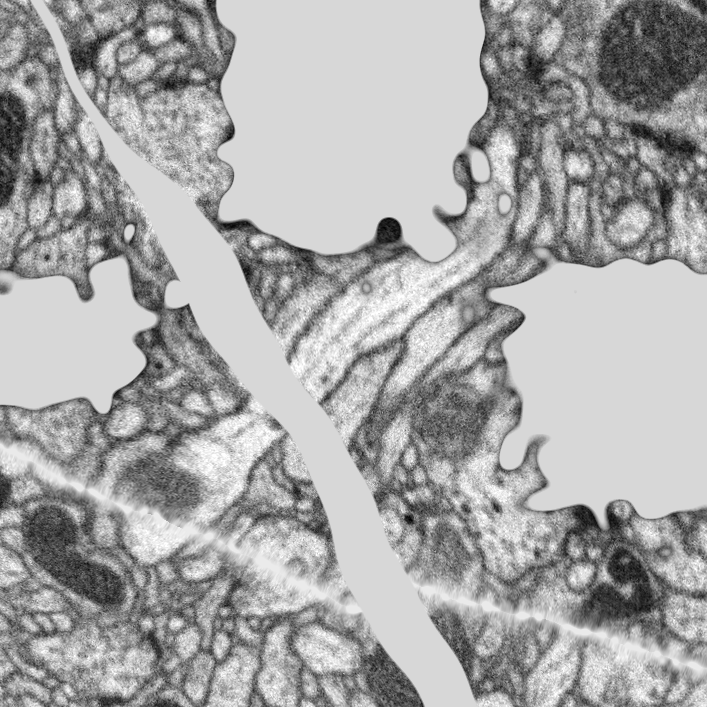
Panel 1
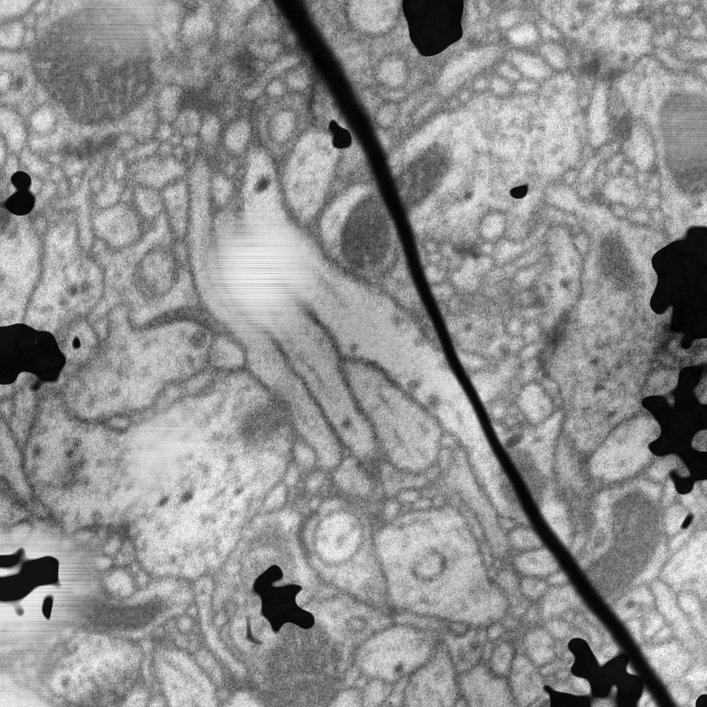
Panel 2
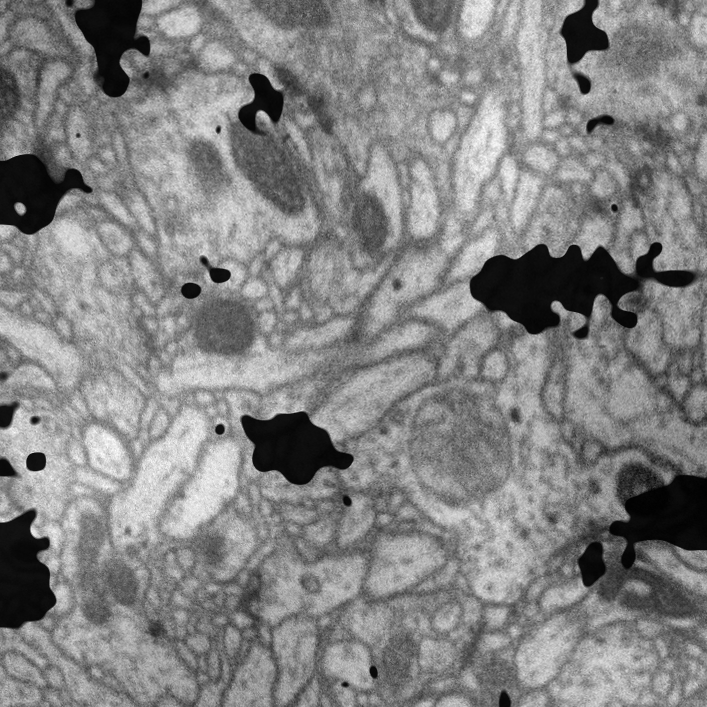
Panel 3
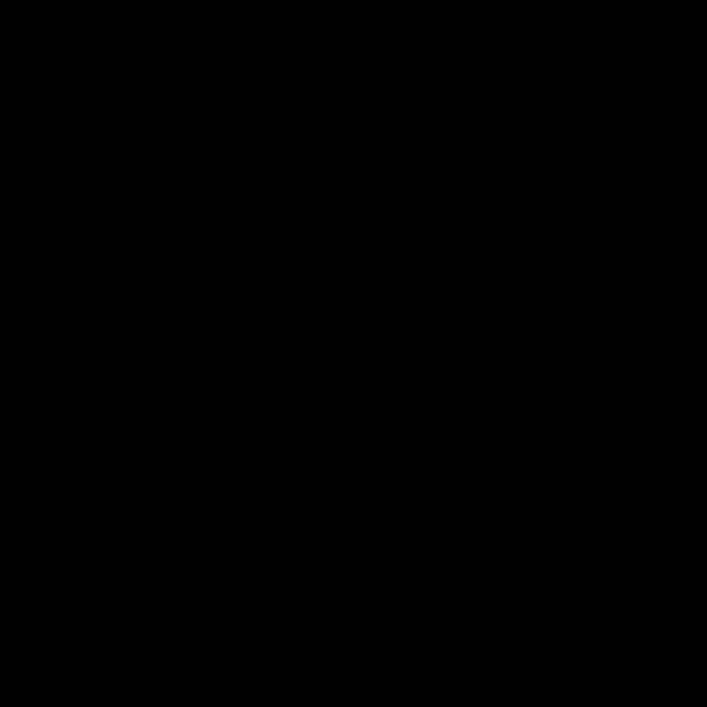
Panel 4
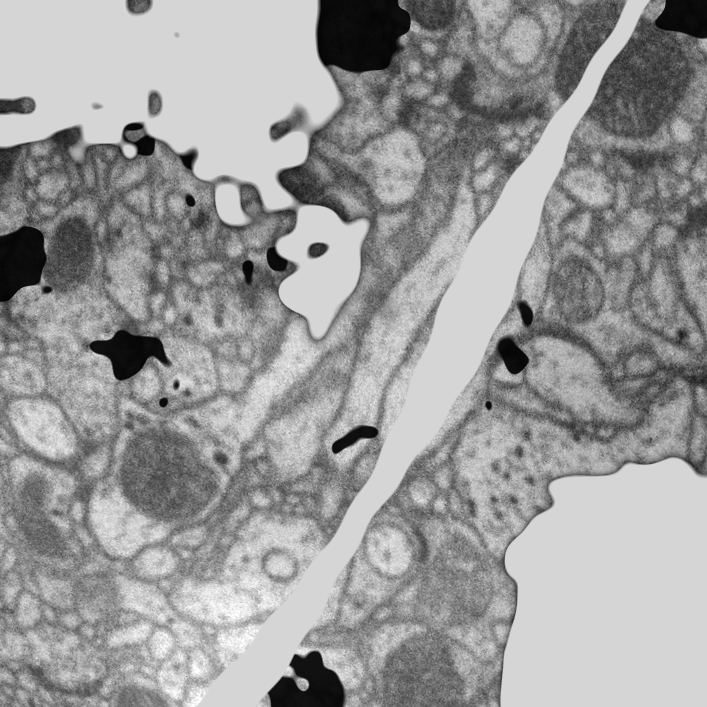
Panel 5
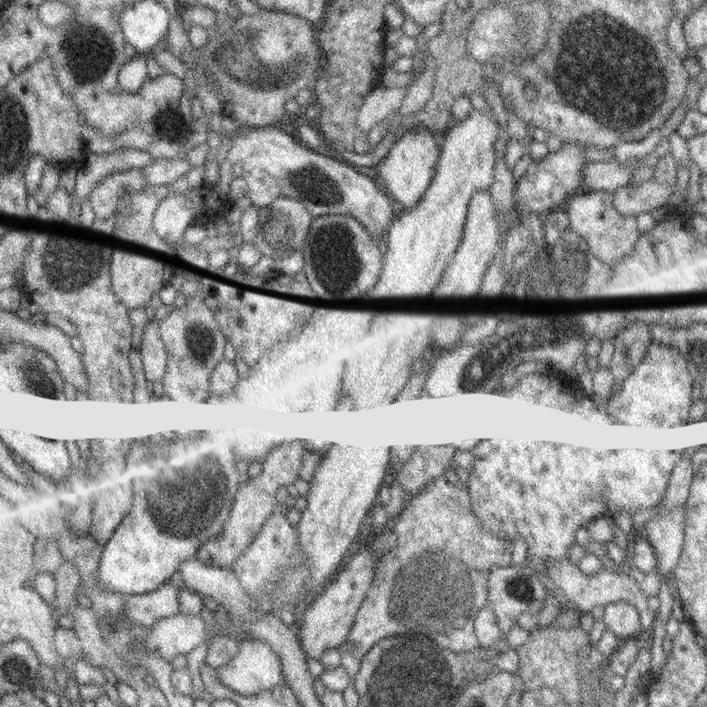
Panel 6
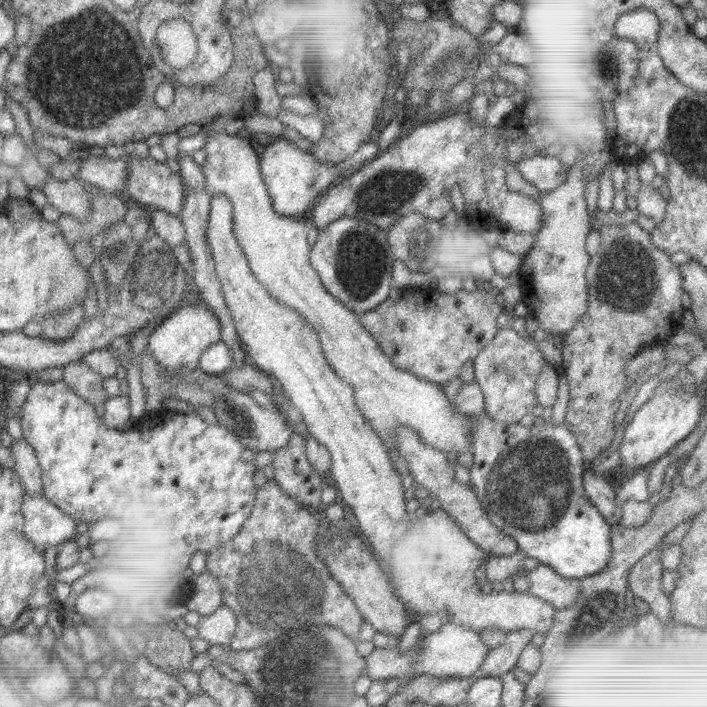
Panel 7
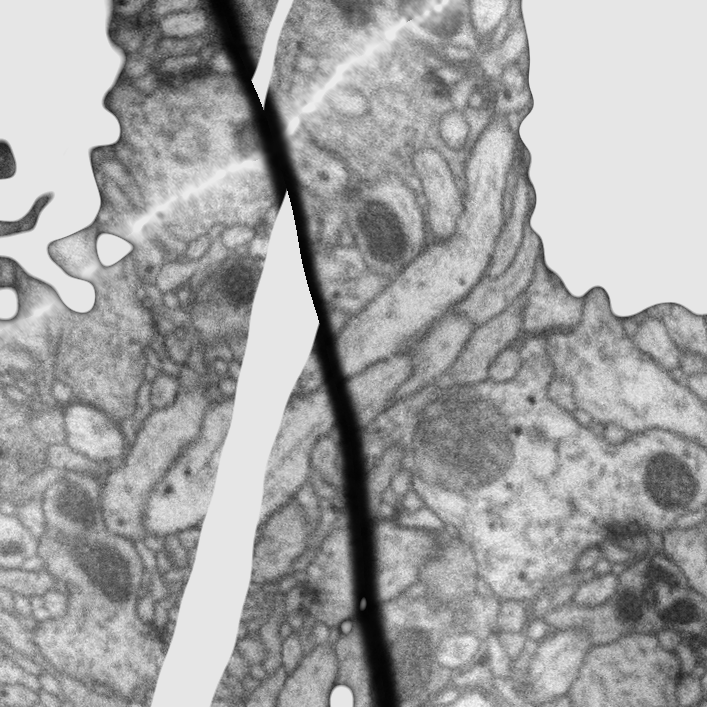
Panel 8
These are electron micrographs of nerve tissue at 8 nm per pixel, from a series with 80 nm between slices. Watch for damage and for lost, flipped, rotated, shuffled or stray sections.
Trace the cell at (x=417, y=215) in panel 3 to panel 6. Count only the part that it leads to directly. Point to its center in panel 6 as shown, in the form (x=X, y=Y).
(x=408, y=170)

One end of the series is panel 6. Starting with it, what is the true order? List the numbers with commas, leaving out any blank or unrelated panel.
6, 7, 5, 2, 1, 8, 3

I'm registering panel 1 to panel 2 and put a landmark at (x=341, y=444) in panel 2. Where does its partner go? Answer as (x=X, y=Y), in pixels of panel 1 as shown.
(x=382, y=441)

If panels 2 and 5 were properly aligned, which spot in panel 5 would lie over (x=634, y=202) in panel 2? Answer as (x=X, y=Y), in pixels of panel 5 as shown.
(x=51, y=190)

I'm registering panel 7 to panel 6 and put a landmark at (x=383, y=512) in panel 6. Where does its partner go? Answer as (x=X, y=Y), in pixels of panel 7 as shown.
(x=333, y=512)

